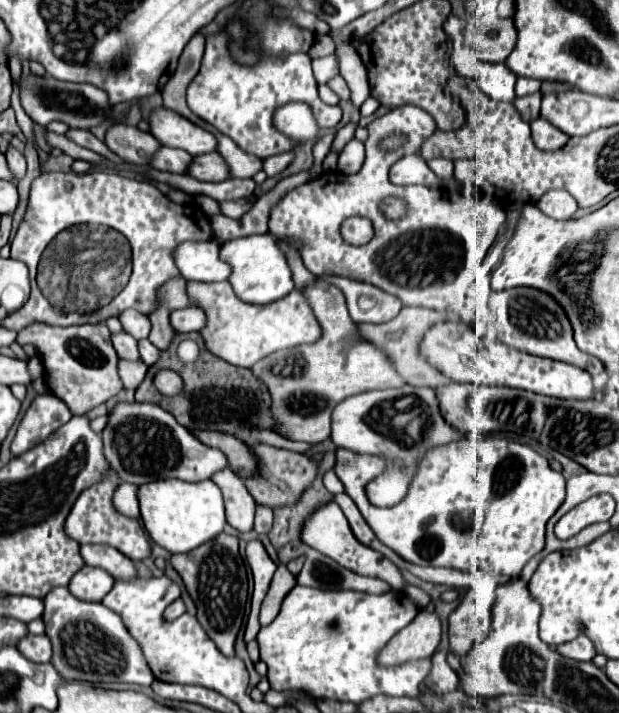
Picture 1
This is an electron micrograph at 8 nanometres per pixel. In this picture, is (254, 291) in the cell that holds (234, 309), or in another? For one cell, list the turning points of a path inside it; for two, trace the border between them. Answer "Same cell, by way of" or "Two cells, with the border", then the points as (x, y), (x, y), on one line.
Two cells, with the border (229, 281), (236, 296), (240, 300), (248, 302), (248, 304), (271, 304), (285, 298), (295, 289)

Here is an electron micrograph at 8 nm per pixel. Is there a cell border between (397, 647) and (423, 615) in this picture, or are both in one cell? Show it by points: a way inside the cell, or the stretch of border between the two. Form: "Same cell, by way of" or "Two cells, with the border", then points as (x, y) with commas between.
Same cell, by way of (413, 633)

